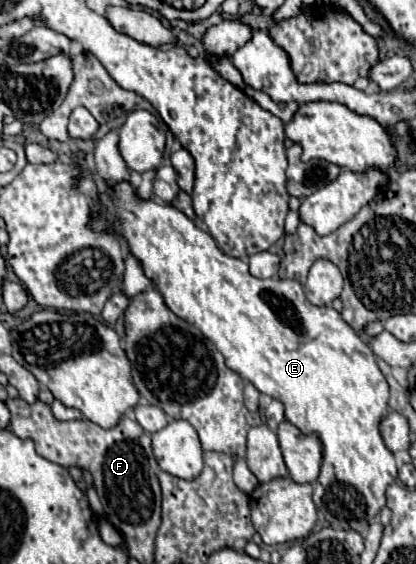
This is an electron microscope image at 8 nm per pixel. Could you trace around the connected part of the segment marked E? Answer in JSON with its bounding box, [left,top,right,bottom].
[115,199,399,535]

